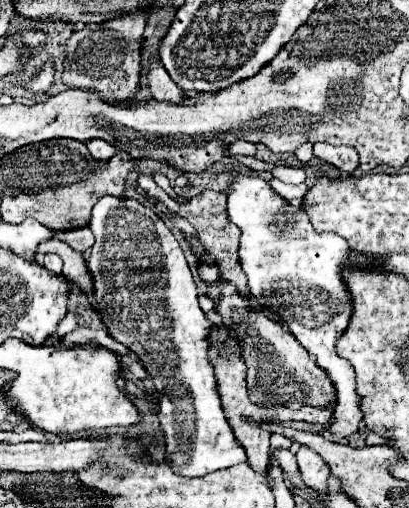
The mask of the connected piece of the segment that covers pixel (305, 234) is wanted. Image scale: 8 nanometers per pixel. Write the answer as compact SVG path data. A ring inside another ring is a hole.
M235 177L233 187L227 191L227 213L243 231L239 241L239 261L249 279L251 295L259 305L281 315L295 339L333 379L337 387L337 407L329 431L341 437L351 435L359 429L363 413L359 411L359 397L355 393L353 367L335 353L335 341L341 337L351 317L351 301L339 279L339 263L369 265L371 261L351 253L347 241L337 233L315 233L307 215L301 209L291 211L291 205L273 193L261 177Z

